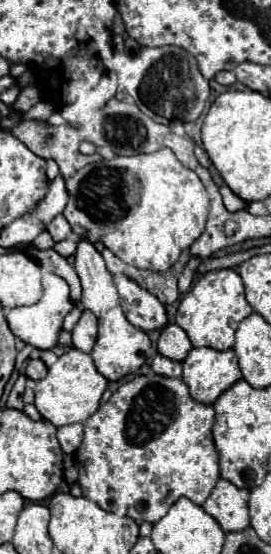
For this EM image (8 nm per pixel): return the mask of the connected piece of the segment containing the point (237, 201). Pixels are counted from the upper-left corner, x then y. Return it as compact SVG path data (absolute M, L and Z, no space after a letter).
M211 170L211 174L213 174L213 180L215 180L215 184L219 186L219 192L221 192L221 196L223 196L223 204L225 204L225 208L229 210L229 212L239 212L239 210L245 210L247 208L247 204L241 200L241 198L237 198L225 184L223 184L223 180L219 178L219 174L215 174L213 170Z

